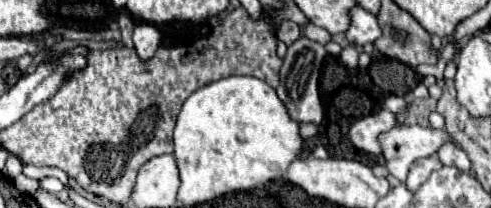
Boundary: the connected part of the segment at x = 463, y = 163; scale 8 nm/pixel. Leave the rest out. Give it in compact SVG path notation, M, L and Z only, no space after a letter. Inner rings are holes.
M447 141L445 145L441 145L437 155L443 165L453 165L461 171L471 171L471 161L469 161L467 153L461 147L457 147L453 141Z

